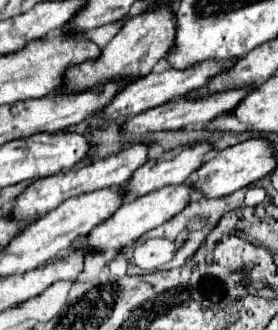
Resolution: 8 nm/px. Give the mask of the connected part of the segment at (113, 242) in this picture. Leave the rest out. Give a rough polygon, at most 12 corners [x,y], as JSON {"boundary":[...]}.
{"boundary":[[186,183],[126,201],[90,231],[90,251],[132,247],[188,205]]}

